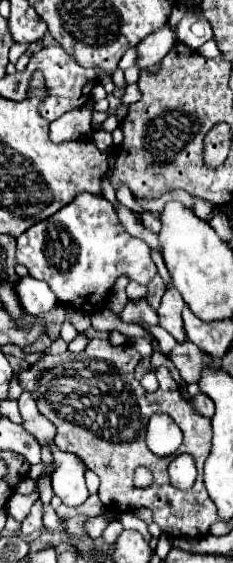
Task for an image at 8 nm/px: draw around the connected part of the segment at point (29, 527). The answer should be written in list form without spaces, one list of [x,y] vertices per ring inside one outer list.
[[[36,500],[34,502],[34,506],[32,506],[32,510],[30,510],[30,514],[26,516],[26,520],[22,522],[22,534],[26,534],[26,536],[30,536],[30,534],[34,534],[34,532],[38,532],[44,524],[42,524],[42,516],[44,516],[44,504],[42,504],[42,500]]]

